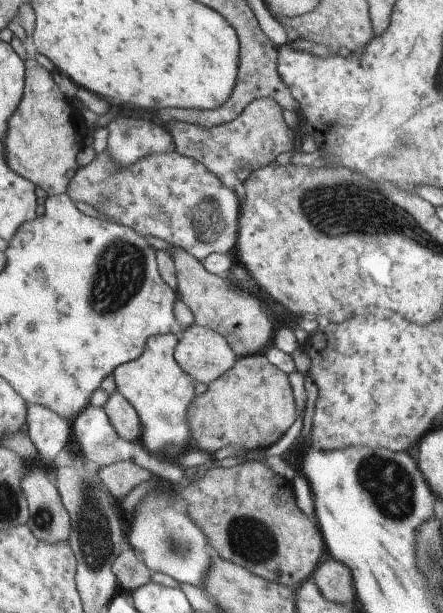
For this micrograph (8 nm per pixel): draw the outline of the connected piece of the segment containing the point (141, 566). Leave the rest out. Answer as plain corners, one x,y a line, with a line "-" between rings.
129,545
116,559
114,571
118,576
119,585
126,590
135,591
152,580
151,568
146,566
135,548

